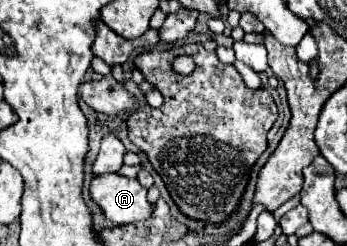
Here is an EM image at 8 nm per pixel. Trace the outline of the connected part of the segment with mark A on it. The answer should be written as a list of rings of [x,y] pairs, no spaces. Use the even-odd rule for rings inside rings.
[[[120,173],[94,177],[90,195],[104,217],[116,225],[144,221],[152,213],[152,205],[146,201],[146,189],[136,179],[128,179]]]

